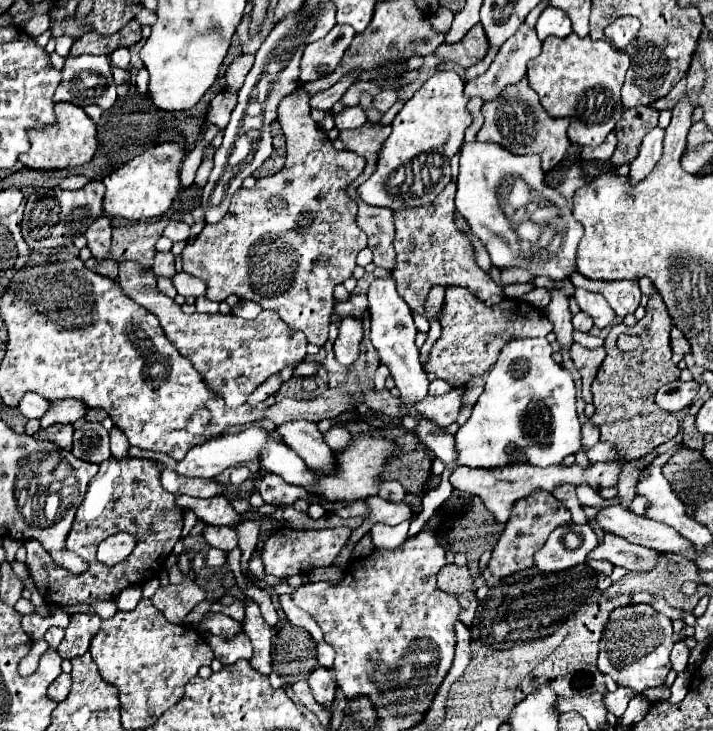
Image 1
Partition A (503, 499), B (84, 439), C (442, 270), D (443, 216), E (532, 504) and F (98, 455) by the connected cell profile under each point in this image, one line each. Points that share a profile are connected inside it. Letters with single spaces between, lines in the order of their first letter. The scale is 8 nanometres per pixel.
A
B F
C D
E

